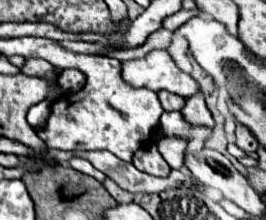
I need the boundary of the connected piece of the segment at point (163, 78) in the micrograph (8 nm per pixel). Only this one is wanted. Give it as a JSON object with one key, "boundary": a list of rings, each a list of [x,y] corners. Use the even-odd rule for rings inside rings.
{"boundary":[[[152,50],[148,56],[124,62],[122,66],[124,80],[134,88],[148,88],[148,90],[168,90],[182,98],[192,96],[198,90],[196,80],[178,70],[166,50]]]}

